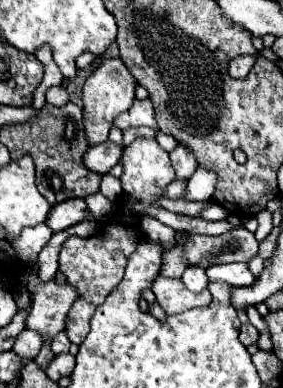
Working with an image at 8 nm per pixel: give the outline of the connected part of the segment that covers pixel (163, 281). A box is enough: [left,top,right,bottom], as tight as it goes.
[152,275,212,313]

